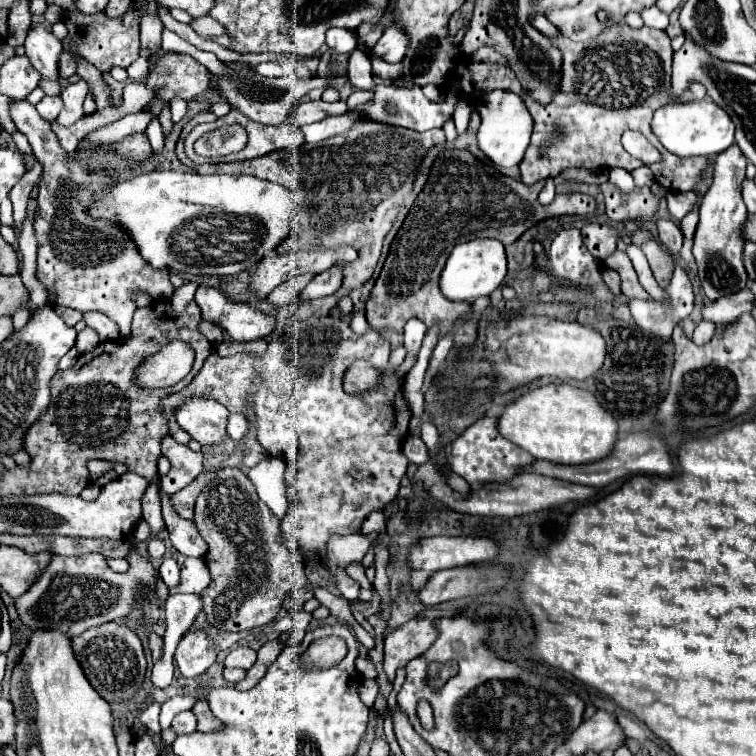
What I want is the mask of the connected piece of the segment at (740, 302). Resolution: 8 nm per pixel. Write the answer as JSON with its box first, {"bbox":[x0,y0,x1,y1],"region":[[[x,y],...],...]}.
{"bbox":[703,288,755,324],"region":[[[743,288],[737,294],[727,298],[719,298],[709,306],[703,306],[703,318],[715,324],[733,324],[741,314],[751,312],[755,304],[755,296],[749,288]]]}

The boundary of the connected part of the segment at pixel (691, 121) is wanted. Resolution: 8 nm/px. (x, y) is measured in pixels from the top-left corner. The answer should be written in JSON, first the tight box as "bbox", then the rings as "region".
{"bbox":[653,98,735,156],"region":[[[711,98],[699,102],[671,102],[659,108],[653,116],[653,132],[661,144],[677,156],[717,156],[735,142],[735,124],[729,114]]]}

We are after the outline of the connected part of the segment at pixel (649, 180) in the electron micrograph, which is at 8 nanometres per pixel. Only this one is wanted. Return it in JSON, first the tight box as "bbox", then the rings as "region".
{"bbox":[631,166,653,186],"region":[[[647,166],[635,168],[635,170],[631,172],[631,176],[633,176],[633,180],[635,180],[635,186],[651,186],[651,184],[653,184],[653,174],[651,174],[651,170],[649,170]]]}

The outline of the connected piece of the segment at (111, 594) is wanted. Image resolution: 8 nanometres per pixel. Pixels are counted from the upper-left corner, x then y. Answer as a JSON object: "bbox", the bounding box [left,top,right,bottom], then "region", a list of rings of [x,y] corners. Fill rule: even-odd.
{"bbox":[15,550,157,636],"region":[[[130,550],[126,559],[129,572],[117,574],[107,566],[105,556],[101,554],[85,554],[77,558],[53,554],[51,566],[47,566],[27,594],[15,600],[21,622],[29,630],[55,630],[67,636],[79,636],[91,626],[121,620],[131,612],[135,604],[135,592],[157,582],[157,572],[153,570],[149,558],[139,556],[137,550]]]}

